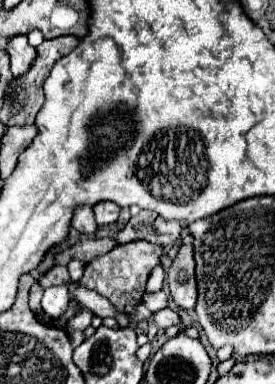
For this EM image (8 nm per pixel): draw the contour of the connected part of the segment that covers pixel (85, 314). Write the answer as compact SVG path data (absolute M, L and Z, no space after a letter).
M78 304L80 312L76 312L67 323L67 331L71 332L73 330L86 330L90 324L92 324L92 318L94 318L94 312L88 310L86 306Z

